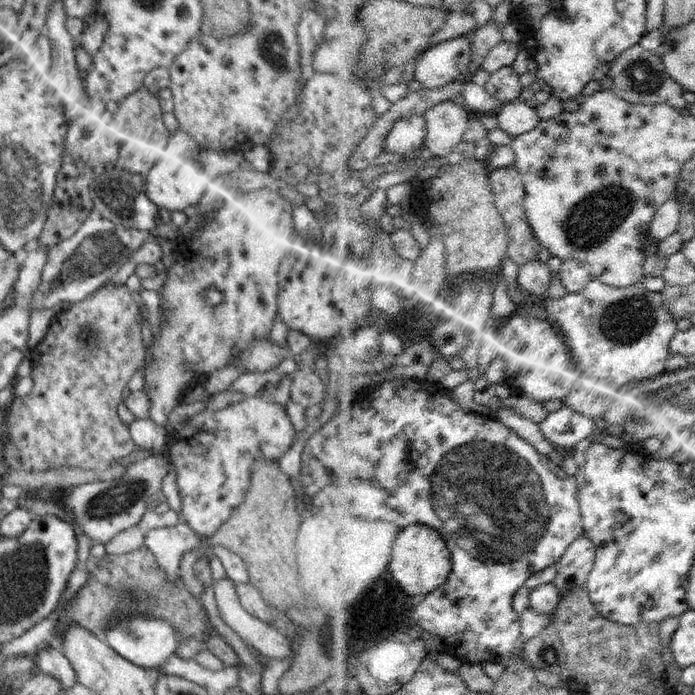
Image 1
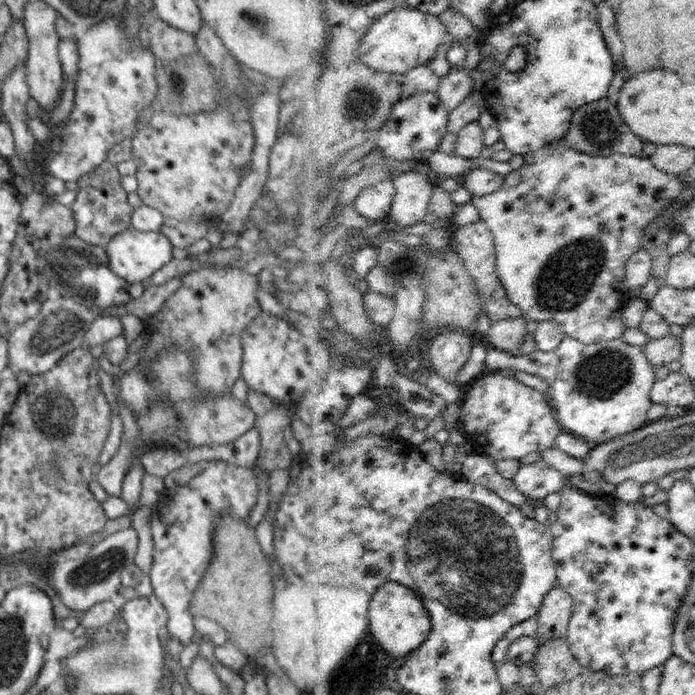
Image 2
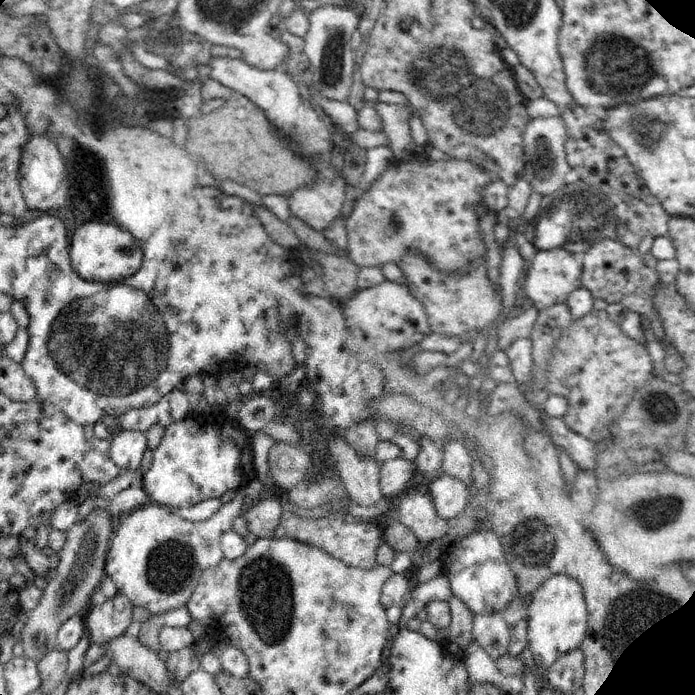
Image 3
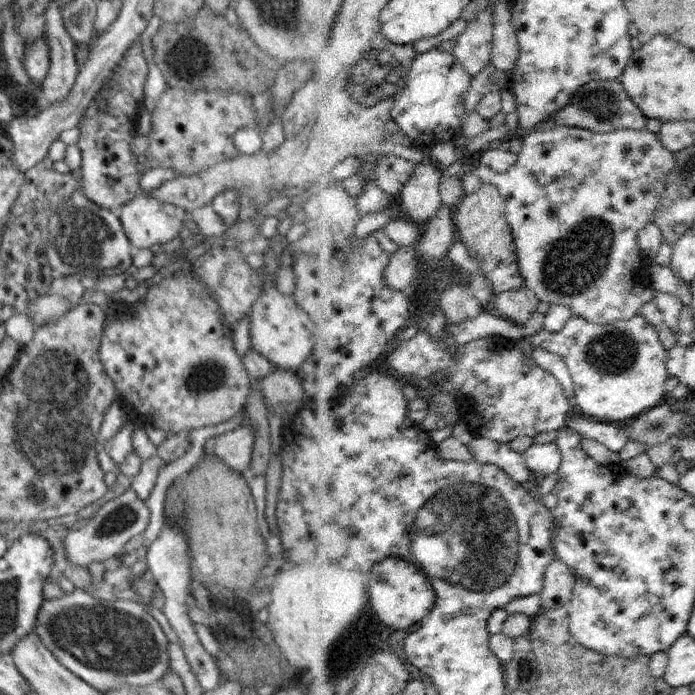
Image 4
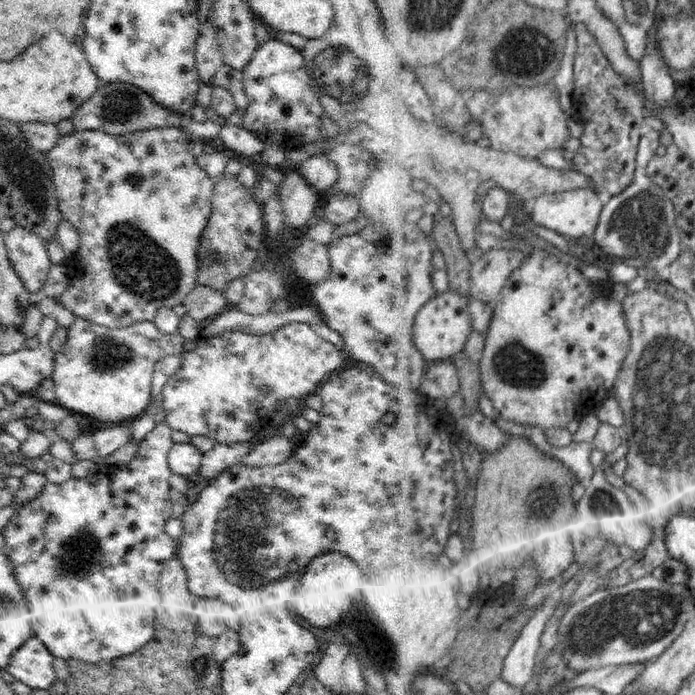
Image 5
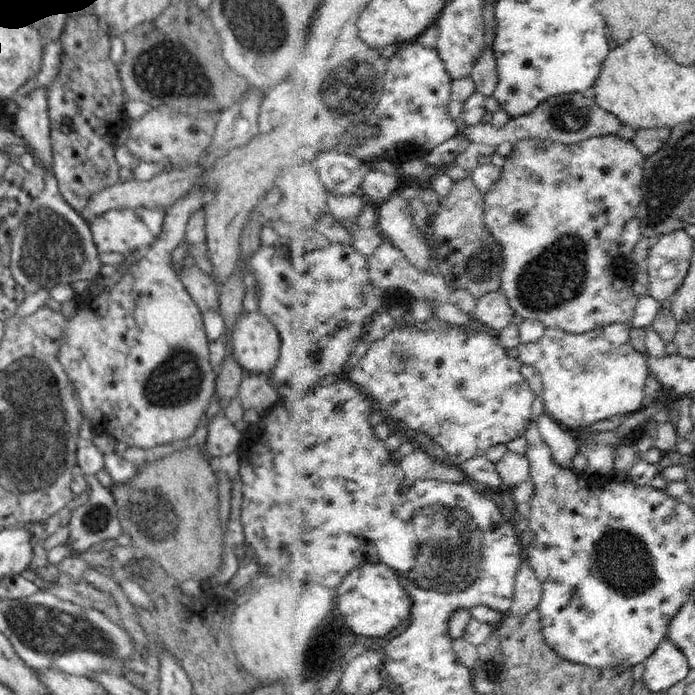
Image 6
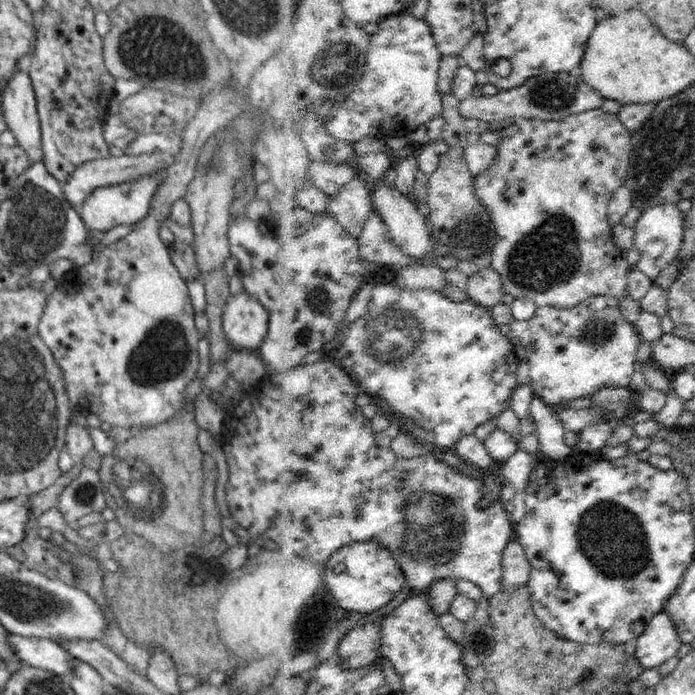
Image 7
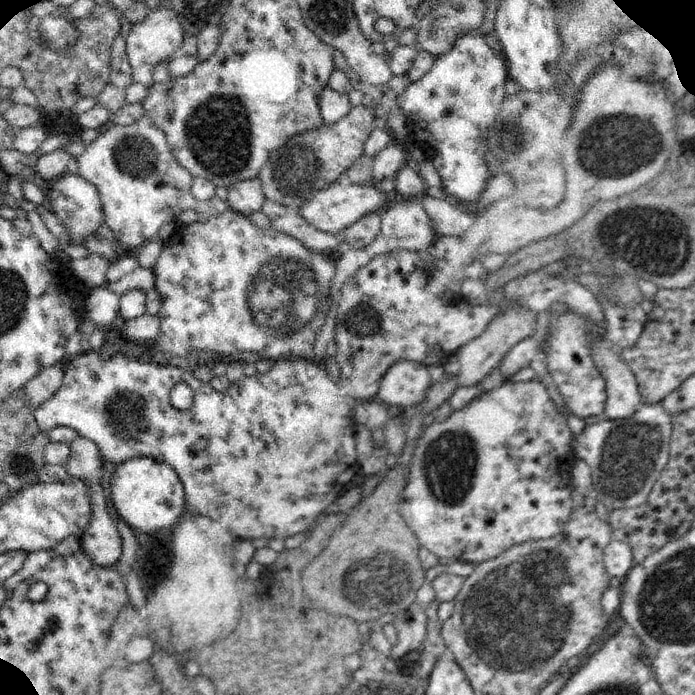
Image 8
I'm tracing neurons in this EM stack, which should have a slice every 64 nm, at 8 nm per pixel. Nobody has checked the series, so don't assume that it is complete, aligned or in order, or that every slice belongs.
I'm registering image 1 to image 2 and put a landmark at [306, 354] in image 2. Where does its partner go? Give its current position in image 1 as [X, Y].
[341, 290]

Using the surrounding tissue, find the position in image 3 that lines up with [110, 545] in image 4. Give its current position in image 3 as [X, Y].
[318, 50]

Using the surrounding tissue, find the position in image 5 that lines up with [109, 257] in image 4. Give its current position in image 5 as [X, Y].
[610, 246]

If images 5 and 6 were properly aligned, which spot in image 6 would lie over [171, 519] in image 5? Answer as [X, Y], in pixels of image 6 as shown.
[529, 527]

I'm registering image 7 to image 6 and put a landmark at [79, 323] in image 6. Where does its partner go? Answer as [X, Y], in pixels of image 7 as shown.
[68, 300]

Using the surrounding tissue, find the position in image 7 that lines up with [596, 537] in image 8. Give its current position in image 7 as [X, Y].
[0, 307]

